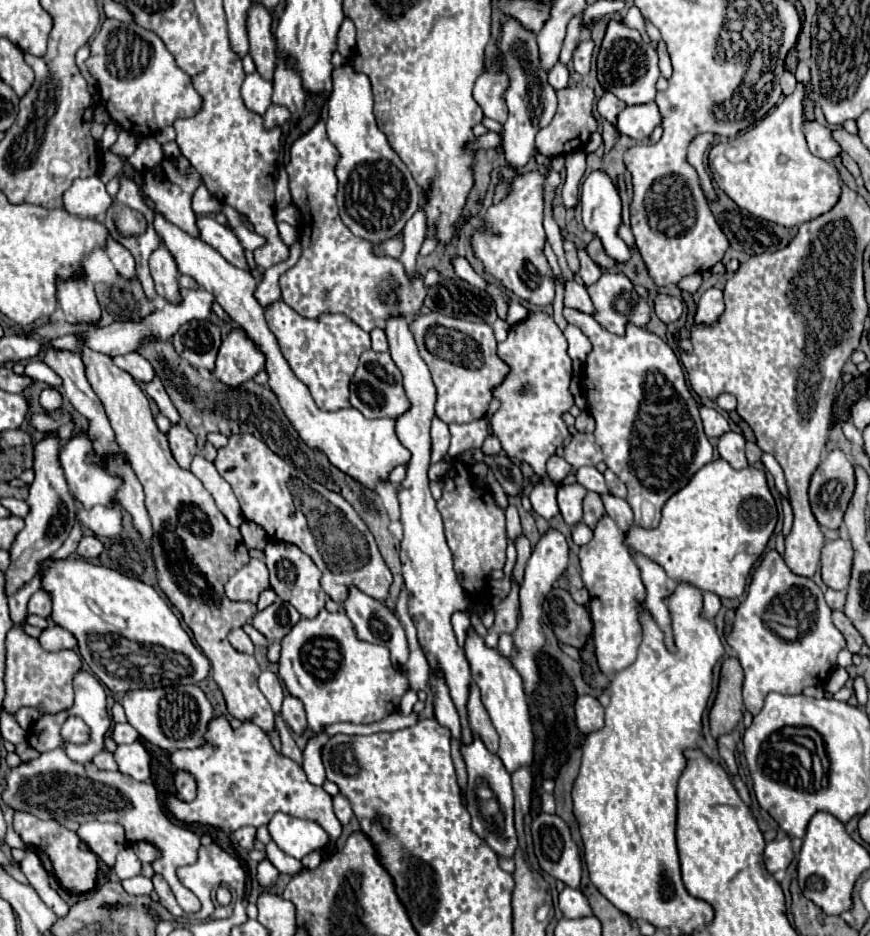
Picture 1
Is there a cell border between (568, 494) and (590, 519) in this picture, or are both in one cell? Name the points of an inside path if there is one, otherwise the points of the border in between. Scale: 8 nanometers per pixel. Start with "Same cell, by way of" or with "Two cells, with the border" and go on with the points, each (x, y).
Two cells, with the border (582, 522), (582, 502), (588, 491)

